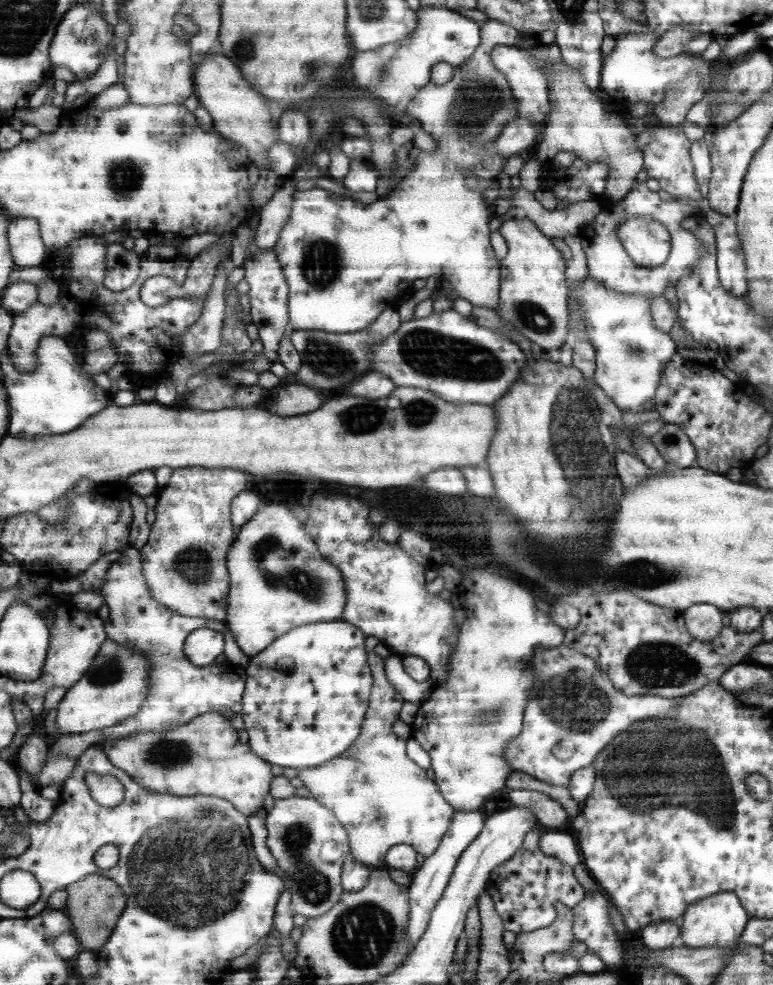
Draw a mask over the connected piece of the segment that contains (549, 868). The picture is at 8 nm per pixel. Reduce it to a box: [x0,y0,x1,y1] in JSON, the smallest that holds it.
[485,825,585,934]

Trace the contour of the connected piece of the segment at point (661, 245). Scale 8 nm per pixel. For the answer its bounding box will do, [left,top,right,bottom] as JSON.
[617,216,672,268]

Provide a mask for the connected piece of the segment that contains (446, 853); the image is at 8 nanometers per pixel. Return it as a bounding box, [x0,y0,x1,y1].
[409,810,487,950]

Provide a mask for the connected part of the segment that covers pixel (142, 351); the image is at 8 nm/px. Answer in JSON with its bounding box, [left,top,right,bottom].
[10,235,203,389]

